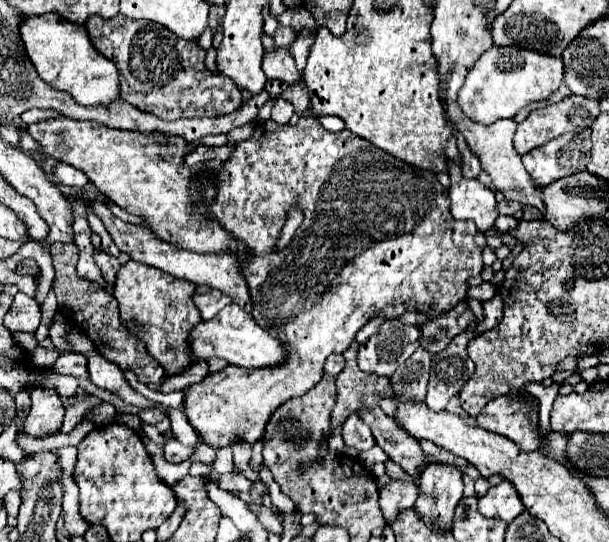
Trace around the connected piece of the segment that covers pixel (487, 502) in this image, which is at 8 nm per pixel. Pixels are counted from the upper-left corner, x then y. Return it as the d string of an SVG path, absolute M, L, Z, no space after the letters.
M502 480L498 486L492 486L486 496L478 500L478 510L486 518L498 518L510 524L516 516L520 516L524 504L520 502L516 490L512 490L512 484L508 480Z

